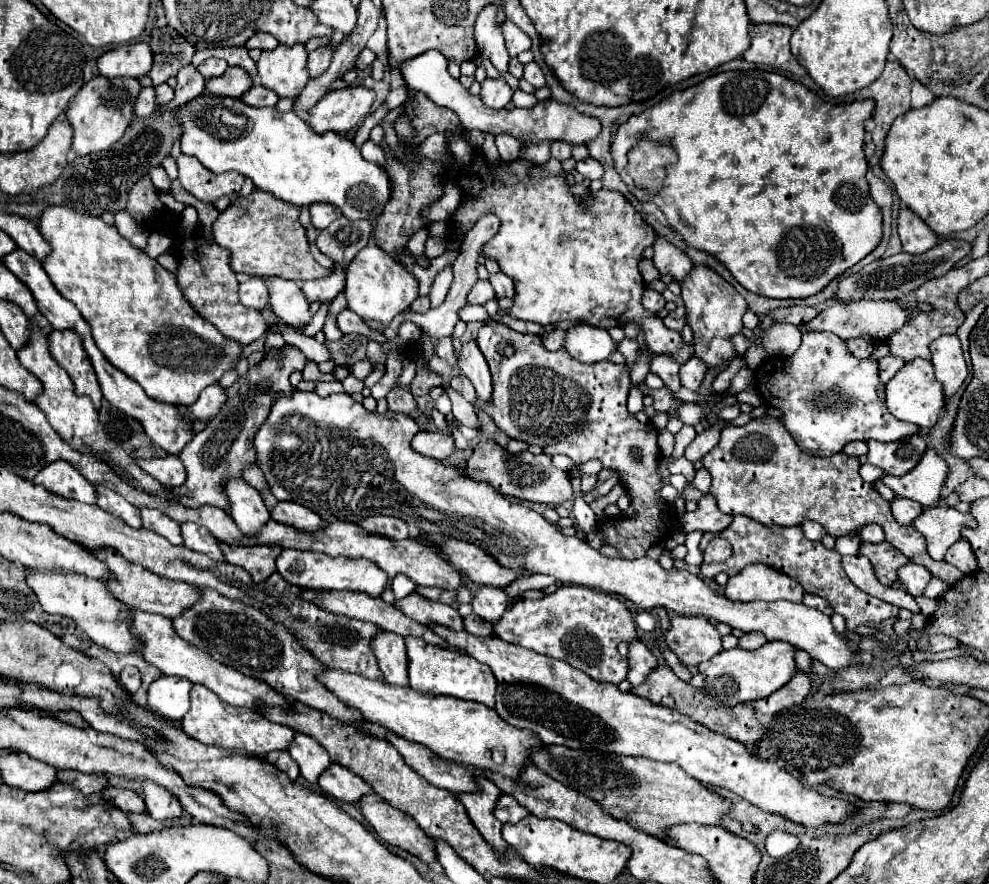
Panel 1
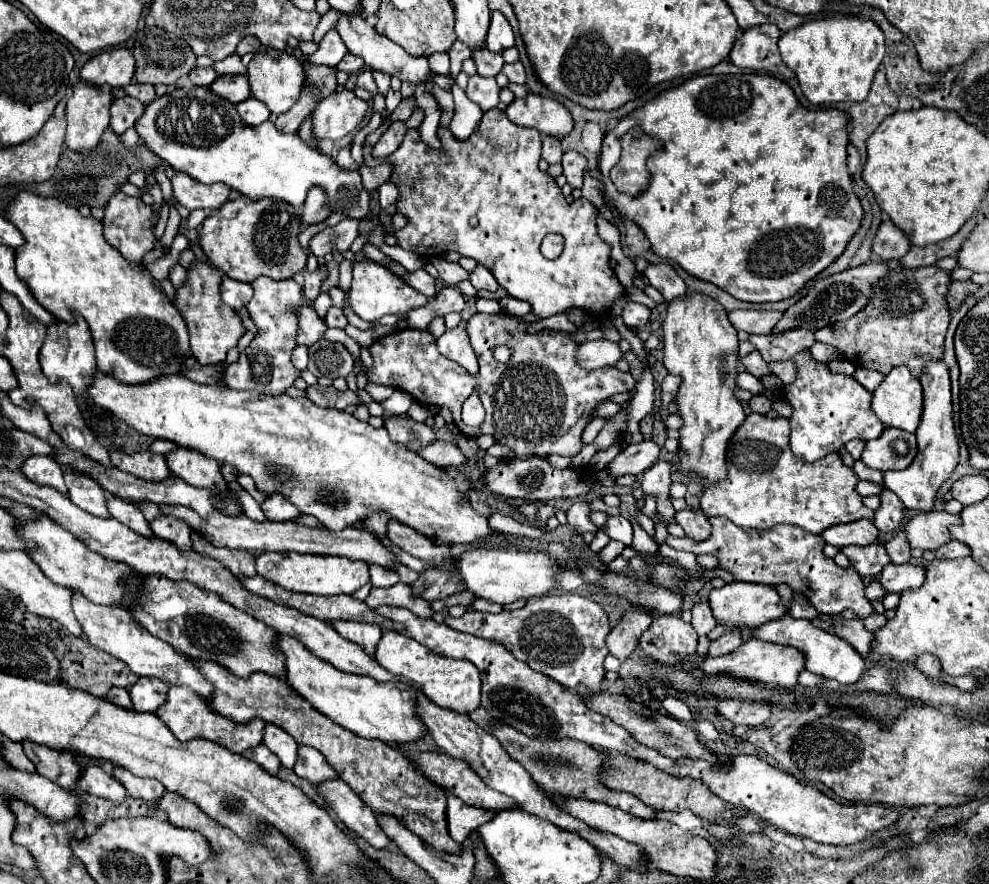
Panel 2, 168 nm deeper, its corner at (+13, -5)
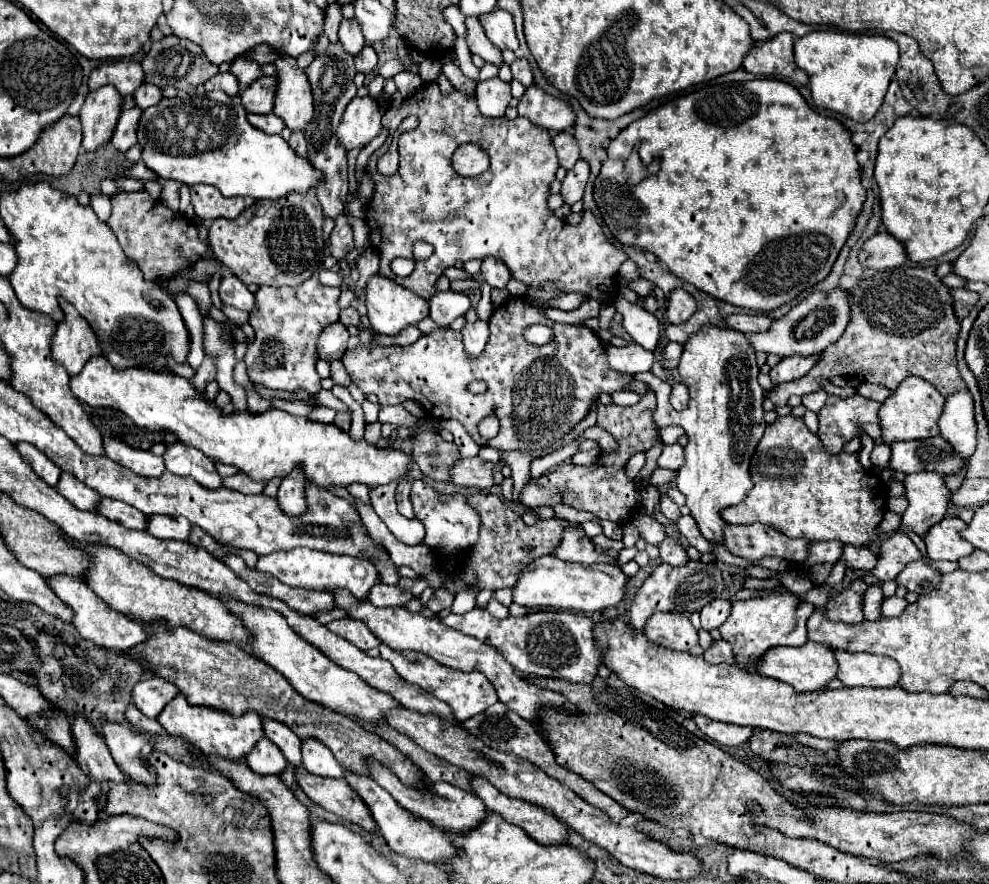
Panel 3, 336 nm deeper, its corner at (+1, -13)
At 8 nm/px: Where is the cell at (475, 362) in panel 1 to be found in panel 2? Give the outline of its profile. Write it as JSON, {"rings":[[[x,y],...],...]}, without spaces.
{"rings":[[[456,326],[452,330],[446,330],[438,338],[438,350],[446,358],[450,358],[450,360],[458,362],[460,366],[464,366],[472,376],[478,374],[476,354],[474,354],[474,350],[470,346],[470,338],[468,338],[464,326]]]}

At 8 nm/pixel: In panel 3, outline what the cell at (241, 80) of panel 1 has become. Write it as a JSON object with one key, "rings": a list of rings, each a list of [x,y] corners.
{"rings":[[[264,76],[264,78],[258,78],[256,82],[252,82],[248,88],[244,88],[238,96],[240,96],[240,102],[246,108],[246,112],[254,112],[254,114],[272,112],[274,86],[276,86],[276,78]]]}

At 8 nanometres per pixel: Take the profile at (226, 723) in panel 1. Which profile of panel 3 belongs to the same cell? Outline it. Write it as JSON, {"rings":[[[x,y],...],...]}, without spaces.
{"rings":[[[178,694],[172,702],[166,704],[162,714],[158,716],[158,722],[166,728],[168,734],[184,736],[190,744],[198,746],[204,754],[216,754],[232,762],[244,760],[246,754],[264,736],[262,716],[244,714],[242,718],[230,718],[230,714],[218,714],[218,710],[206,710],[204,706],[192,706],[182,694]]]}

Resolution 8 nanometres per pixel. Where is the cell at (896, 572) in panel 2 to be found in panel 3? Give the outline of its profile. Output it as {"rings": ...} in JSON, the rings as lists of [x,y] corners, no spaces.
{"rings":[[[916,560],[916,562],[906,564],[906,568],[898,574],[896,584],[898,584],[898,586],[904,586],[908,592],[920,592],[920,590],[924,590],[936,576],[938,576],[936,570],[932,570],[930,566],[926,566],[922,560]]]}

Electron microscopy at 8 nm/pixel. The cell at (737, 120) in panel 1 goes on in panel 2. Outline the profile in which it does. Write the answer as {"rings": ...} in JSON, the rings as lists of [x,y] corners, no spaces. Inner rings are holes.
{"rings":[[[760,74],[696,76],[696,78],[690,78],[690,80],[686,80],[684,84],[676,86],[672,90],[658,94],[656,98],[652,98],[644,106],[636,108],[630,116],[622,118],[616,124],[616,128],[606,132],[604,142],[602,142],[600,164],[598,164],[598,168],[602,172],[602,188],[600,190],[602,190],[604,198],[610,198],[610,204],[616,210],[616,214],[632,220],[634,224],[638,224],[644,230],[646,238],[652,244],[652,252],[656,256],[678,262],[680,268],[686,270],[690,276],[712,282],[738,300],[744,300],[744,302],[778,302],[778,300],[784,300],[788,296],[794,296],[808,280],[812,280],[816,274],[820,274],[824,268],[828,268],[844,252],[848,240],[860,228],[862,206],[860,206],[858,196],[852,190],[852,180],[850,180],[850,174],[848,174],[848,168],[846,168],[846,146],[848,146],[846,124],[848,124],[848,116],[842,114],[840,110],[808,110],[808,108],[804,108],[798,102],[798,98],[794,96],[792,88],[786,82],[782,82],[774,76],[760,76]],[[636,124],[646,134],[650,134],[652,138],[658,138],[662,146],[650,158],[650,164],[652,164],[650,166],[650,172],[652,172],[650,186],[640,196],[628,196],[628,194],[620,194],[616,190],[608,172],[614,166],[614,162],[618,162],[618,152],[620,152],[618,140],[620,140],[620,136],[626,134]]]}

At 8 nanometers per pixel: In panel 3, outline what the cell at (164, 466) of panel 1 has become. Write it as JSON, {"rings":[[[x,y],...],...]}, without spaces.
{"rings":[[[104,438],[104,450],[110,460],[130,468],[132,472],[136,472],[144,478],[160,478],[166,472],[164,460],[160,456],[154,456],[144,450],[136,450],[120,440]]]}

